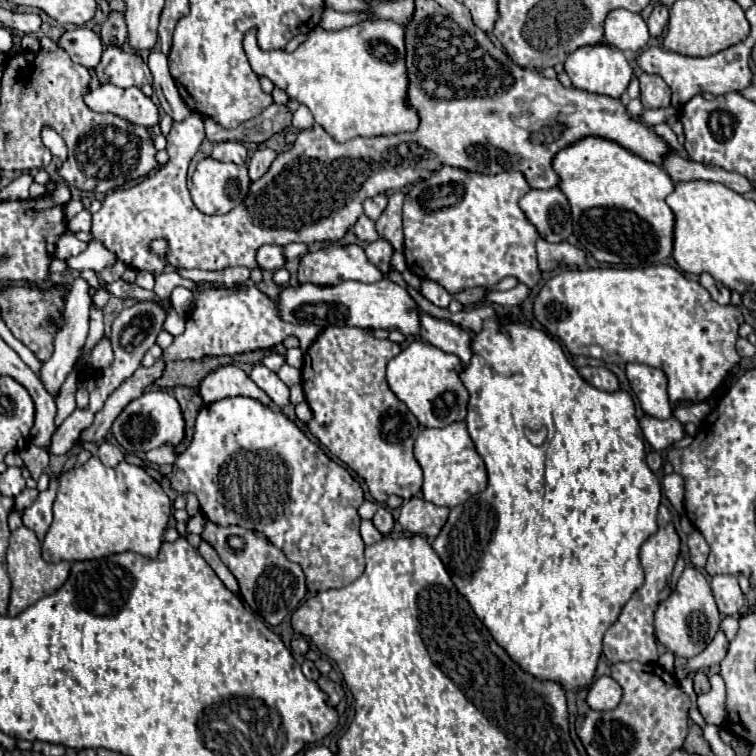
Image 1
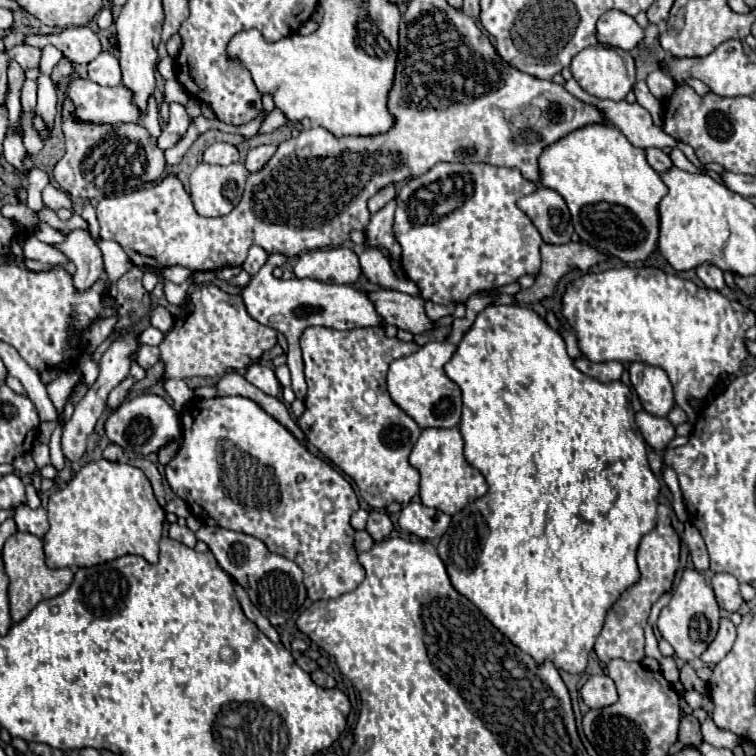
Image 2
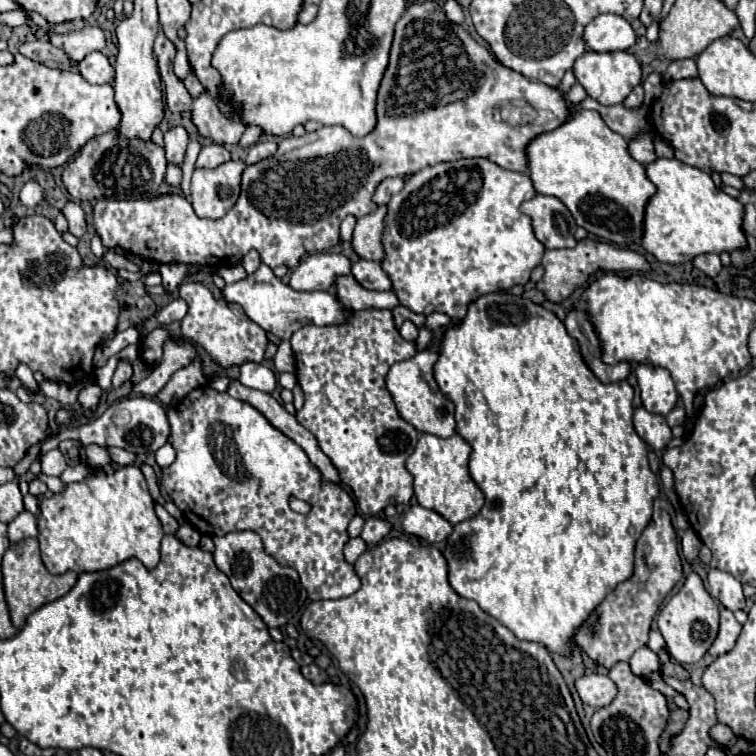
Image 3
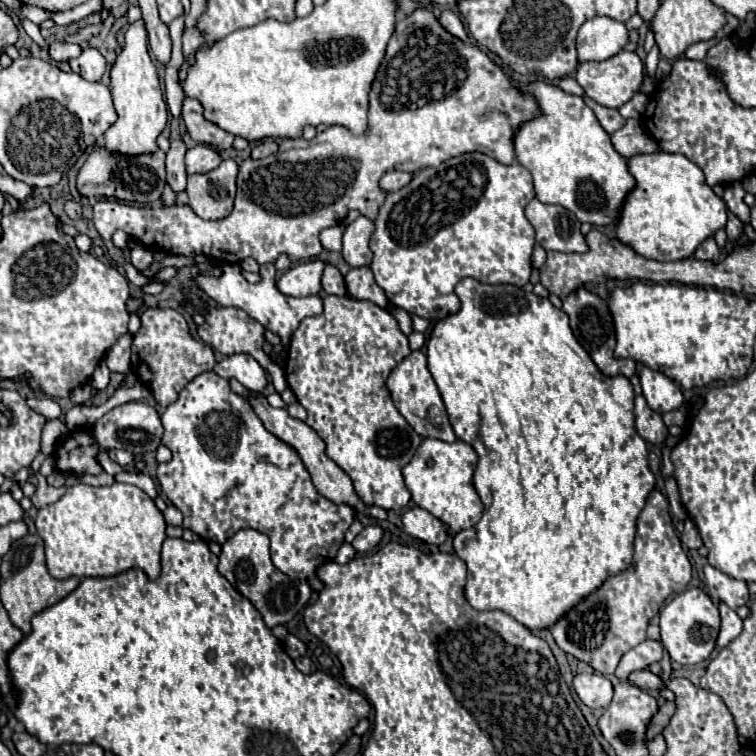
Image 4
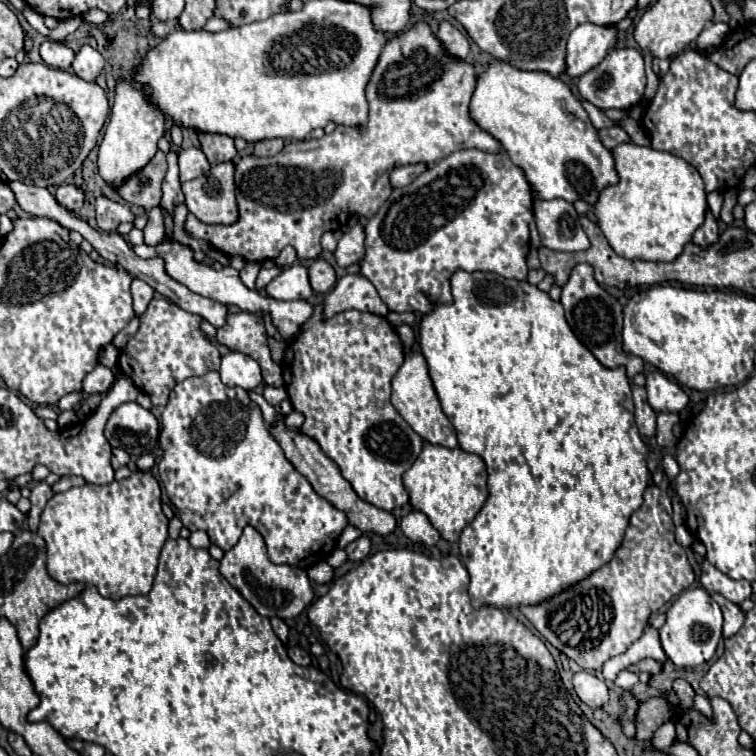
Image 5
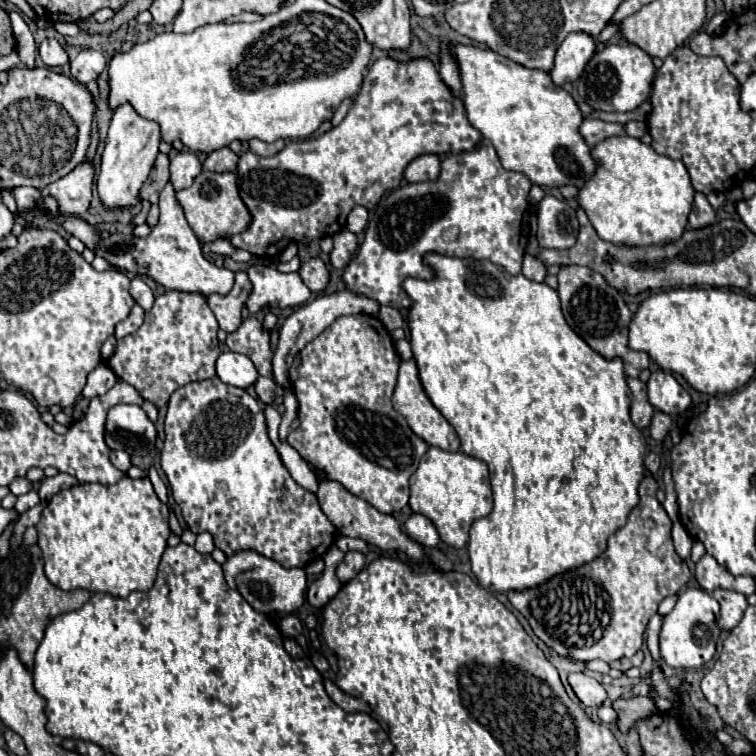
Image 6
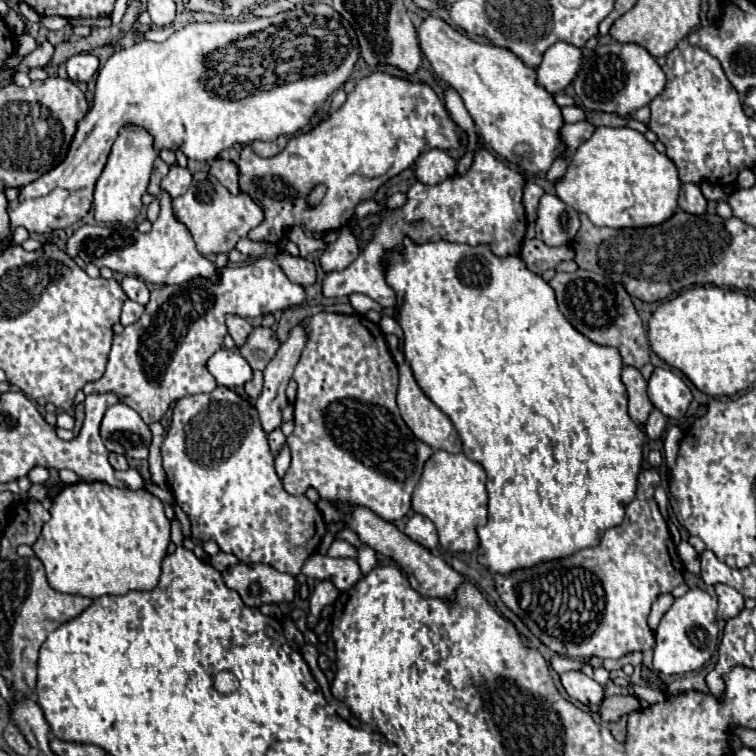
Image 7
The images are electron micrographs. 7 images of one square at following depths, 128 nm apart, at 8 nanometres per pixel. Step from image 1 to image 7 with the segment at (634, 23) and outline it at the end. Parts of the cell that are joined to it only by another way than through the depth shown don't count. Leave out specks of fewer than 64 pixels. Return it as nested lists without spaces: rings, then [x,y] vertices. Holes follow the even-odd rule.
[[[556,42],[552,48],[548,48],[548,52],[544,52],[544,58],[536,68],[536,84],[550,94],[564,90],[574,80],[580,58],[580,48],[574,48],[566,42]]]

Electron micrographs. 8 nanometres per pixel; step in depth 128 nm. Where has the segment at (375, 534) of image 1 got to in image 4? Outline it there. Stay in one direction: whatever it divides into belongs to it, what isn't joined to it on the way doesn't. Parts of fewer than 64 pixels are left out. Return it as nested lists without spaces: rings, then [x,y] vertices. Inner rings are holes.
[[[342,544],[336,558],[334,558],[334,562],[336,564],[346,564],[346,562],[350,562],[354,558],[354,554],[356,554],[356,550],[352,548],[352,544]]]

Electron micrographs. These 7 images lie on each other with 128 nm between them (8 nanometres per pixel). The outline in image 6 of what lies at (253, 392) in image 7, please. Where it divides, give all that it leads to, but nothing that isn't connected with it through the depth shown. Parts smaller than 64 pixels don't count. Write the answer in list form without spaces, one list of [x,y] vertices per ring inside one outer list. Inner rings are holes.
[[[258,376],[258,380],[256,380],[256,384],[254,384],[254,390],[256,390],[256,394],[258,394],[258,400],[262,402],[262,404],[268,404],[268,402],[272,402],[274,400],[274,382],[270,380],[270,378],[264,378],[264,376]]]

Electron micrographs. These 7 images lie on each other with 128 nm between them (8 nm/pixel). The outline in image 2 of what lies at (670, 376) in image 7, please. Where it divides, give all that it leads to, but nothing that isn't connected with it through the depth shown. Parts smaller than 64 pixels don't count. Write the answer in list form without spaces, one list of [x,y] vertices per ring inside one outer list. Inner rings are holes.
[[[634,362],[630,366],[630,380],[646,412],[666,416],[674,406],[674,392],[668,374],[662,368]]]

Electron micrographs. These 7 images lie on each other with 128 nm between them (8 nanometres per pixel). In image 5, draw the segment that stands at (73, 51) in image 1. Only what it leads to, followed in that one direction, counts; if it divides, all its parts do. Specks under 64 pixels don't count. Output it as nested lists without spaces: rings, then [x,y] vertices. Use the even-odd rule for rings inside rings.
[[[44,40],[40,46],[40,56],[48,66],[60,70],[68,70],[74,60],[74,52],[56,40]]]

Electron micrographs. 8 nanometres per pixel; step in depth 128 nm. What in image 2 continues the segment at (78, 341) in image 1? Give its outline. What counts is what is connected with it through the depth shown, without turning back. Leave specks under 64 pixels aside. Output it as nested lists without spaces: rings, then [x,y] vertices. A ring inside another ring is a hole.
[[[73,230],[66,242],[56,246],[76,266],[74,286],[76,290],[90,288],[103,272],[102,253],[88,232]]]

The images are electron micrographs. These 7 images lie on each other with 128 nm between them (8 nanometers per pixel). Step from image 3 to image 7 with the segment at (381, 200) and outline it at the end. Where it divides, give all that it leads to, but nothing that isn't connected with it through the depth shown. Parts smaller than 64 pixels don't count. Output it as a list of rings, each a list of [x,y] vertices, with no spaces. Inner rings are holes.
[[[428,150],[416,160],[414,170],[420,182],[436,184],[440,180],[446,180],[448,176],[454,176],[456,166],[458,162],[446,150]]]

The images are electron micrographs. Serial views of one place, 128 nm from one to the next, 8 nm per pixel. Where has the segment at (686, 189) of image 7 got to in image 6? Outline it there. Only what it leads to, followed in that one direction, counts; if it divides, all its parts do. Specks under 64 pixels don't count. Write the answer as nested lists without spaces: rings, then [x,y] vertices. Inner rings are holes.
[[[696,192],[694,204],[692,204],[692,212],[690,212],[690,216],[688,216],[688,224],[690,224],[692,228],[704,228],[704,226],[712,224],[714,218],[716,218],[716,212],[714,212],[714,208],[710,206],[710,202],[706,200],[706,196],[700,194],[700,192]]]

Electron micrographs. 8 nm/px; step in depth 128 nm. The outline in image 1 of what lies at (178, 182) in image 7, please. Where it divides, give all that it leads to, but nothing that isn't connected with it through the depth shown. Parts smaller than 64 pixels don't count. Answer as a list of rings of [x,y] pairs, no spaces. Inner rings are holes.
[[[218,142],[218,144],[214,144],[212,158],[220,160],[220,162],[244,164],[244,160],[246,160],[246,148],[240,142]]]

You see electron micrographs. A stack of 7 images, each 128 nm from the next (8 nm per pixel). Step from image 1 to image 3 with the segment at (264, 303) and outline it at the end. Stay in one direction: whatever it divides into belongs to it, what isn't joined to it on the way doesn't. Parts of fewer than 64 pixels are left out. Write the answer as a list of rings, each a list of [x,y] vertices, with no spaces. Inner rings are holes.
[[[194,280],[182,282],[180,288],[178,288],[178,296],[188,302],[188,314],[182,320],[182,340],[184,340],[184,344],[178,346],[174,342],[168,342],[164,346],[164,356],[162,356],[160,366],[154,368],[152,374],[146,380],[132,386],[134,394],[154,398],[162,390],[162,386],[168,382],[168,378],[178,368],[186,366],[196,356],[198,348],[206,350],[220,366],[234,366],[234,364],[238,366],[244,360],[262,362],[262,358],[264,358],[264,350],[266,350],[266,344],[268,344],[266,332],[256,322],[252,322],[238,304],[230,304],[226,300],[214,300],[210,290],[206,286],[194,282]]]

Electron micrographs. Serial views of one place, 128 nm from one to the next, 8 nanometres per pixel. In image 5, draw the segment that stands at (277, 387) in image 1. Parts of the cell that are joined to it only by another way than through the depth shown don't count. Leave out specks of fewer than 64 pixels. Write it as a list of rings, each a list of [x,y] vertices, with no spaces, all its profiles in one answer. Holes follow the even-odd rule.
[[[228,352],[222,358],[220,376],[222,376],[222,382],[230,388],[240,386],[244,390],[254,390],[256,386],[262,384],[258,362],[242,352]]]

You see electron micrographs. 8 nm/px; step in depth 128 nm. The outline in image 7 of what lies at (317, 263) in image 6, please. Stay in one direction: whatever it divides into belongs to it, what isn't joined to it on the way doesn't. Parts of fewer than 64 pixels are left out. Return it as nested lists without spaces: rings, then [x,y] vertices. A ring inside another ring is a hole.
[[[284,250],[276,254],[276,262],[284,270],[288,280],[292,280],[294,284],[308,286],[308,284],[316,282],[316,268],[312,262],[308,262],[304,258],[294,258],[292,254],[288,254]]]

